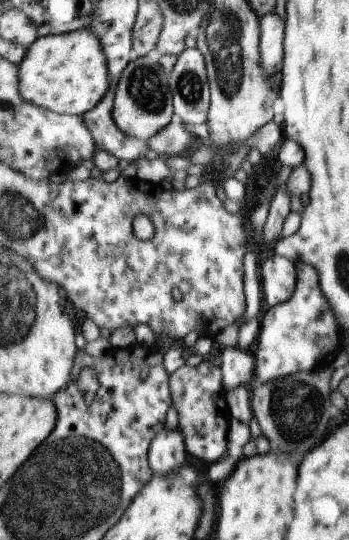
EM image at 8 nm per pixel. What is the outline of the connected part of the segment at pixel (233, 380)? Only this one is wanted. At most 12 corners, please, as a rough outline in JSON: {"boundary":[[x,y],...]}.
{"boundary":[[228,347],[221,360],[227,392],[254,378],[257,358]]}

